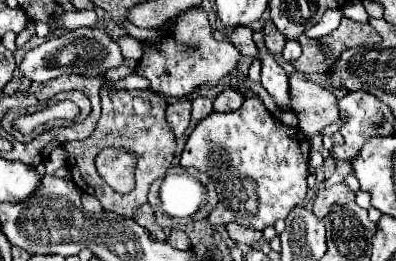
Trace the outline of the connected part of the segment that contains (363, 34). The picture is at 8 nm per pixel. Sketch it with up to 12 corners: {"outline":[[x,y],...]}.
{"outline":[[342,18],[320,40],[300,36],[302,74],[330,74],[344,50],[378,44],[368,22]]}

